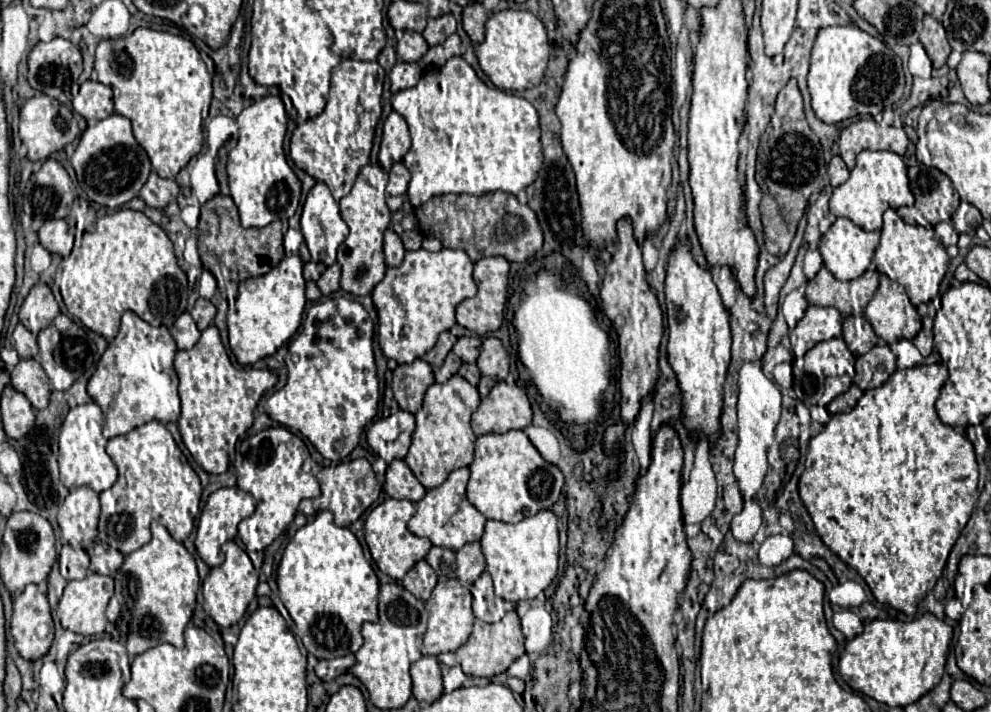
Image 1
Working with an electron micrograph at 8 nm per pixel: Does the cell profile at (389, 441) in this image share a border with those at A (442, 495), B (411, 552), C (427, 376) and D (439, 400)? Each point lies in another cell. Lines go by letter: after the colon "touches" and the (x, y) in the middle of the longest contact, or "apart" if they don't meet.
A: apart
B: apart
C: touches (407, 411)
D: touches (411, 436)

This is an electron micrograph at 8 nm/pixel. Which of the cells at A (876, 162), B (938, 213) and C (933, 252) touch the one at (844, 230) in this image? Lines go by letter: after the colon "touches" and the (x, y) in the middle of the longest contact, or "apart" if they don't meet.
A: touches (857, 225)
B: apart
C: touches (876, 247)

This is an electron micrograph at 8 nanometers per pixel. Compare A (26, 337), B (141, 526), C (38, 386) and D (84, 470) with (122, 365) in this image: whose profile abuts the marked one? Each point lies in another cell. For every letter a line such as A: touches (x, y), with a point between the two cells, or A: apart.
A: apart
B: touches (137, 427)
C: apart
D: touches (103, 417)

